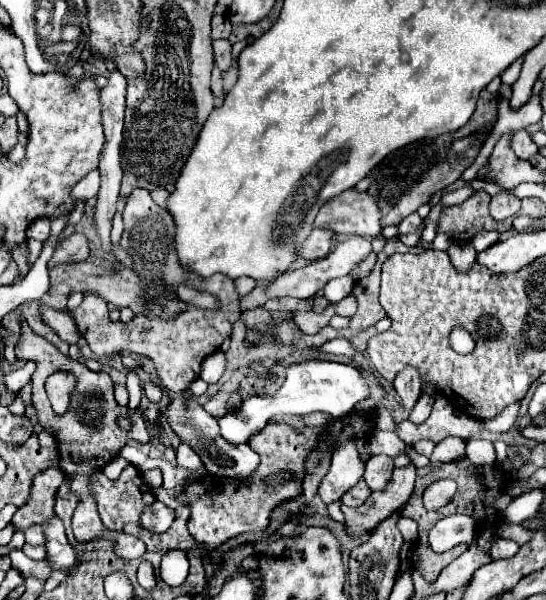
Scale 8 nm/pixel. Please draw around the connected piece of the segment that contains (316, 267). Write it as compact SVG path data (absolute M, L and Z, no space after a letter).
M353 239L339 241L339 245L335 247L335 251L331 251L327 257L323 257L323 259L319 259L319 261L311 261L311 263L309 263L307 267L303 267L303 269L297 269L297 271L279 275L267 289L255 287L247 297L241 297L241 311L249 311L249 309L255 309L255 307L261 307L261 305L265 305L265 301L273 299L273 297L285 297L285 295L289 295L289 297L309 299L309 297L313 297L319 289L323 289L327 281L347 275L361 259L363 259L363 247L361 247L357 241L353 241Z

